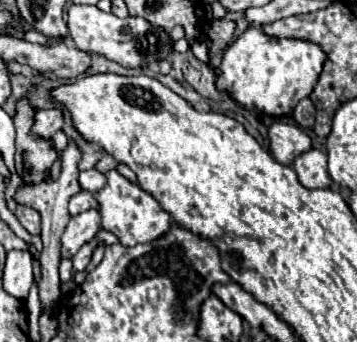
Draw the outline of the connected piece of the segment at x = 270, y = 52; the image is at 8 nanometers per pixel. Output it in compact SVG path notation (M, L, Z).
M247 27L229 47L223 51L221 77L217 87L231 91L231 97L243 107L257 107L261 113L281 117L289 115L293 107L309 97L325 63L325 51L311 41L269 37L261 27Z

